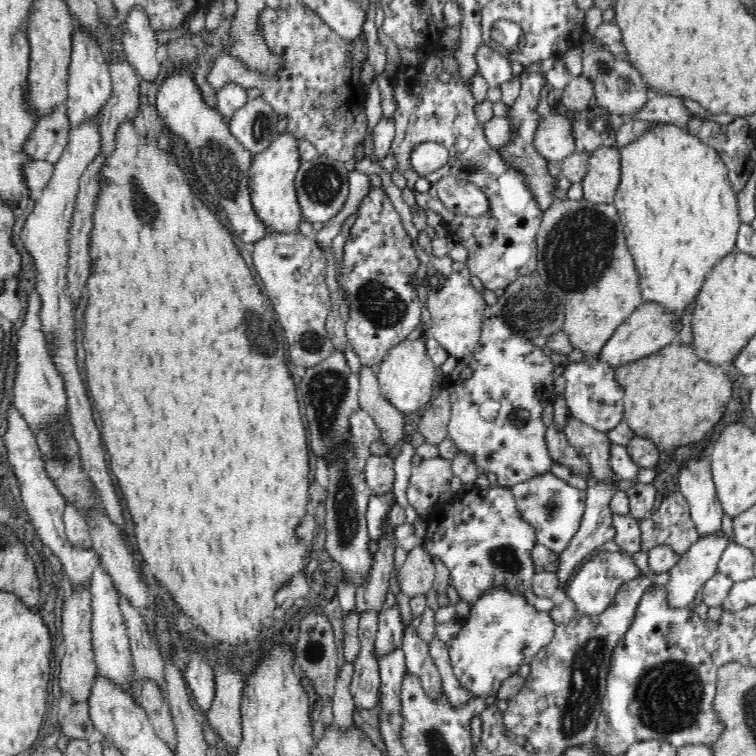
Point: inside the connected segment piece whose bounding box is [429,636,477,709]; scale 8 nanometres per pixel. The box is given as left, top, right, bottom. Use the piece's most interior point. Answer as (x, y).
(457, 696)

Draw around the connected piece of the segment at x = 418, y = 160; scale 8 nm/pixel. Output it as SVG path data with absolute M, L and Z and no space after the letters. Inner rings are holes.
M426 141L416 144L410 154L412 169L422 177L434 172L449 162L449 150L436 141Z

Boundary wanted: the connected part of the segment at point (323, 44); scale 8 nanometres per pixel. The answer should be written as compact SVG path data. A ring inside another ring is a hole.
M301 2L294 3L290 8L278 8L272 10L266 8L259 17L263 27L264 41L275 54L283 58L283 70L276 72L274 76L252 72L240 61L236 61L232 55L228 55L228 48L232 46L226 43L225 51L214 62L214 68L210 70L207 81L218 92L223 86L234 84L242 88L257 87L263 92L263 97L268 102L272 98L272 108L280 116L288 117L288 133L296 139L306 139L316 148L319 155L326 155L338 161L352 160L354 149L364 140L367 131L367 116L363 98L366 88L360 83L360 71L368 58L368 46L364 36L358 36L353 40L338 37L316 12L309 10Z

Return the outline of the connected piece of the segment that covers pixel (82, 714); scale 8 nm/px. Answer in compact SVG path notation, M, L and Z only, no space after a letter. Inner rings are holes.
M88 701L74 702L70 712L60 722L61 731L69 739L91 741L97 737L95 726L89 717Z

